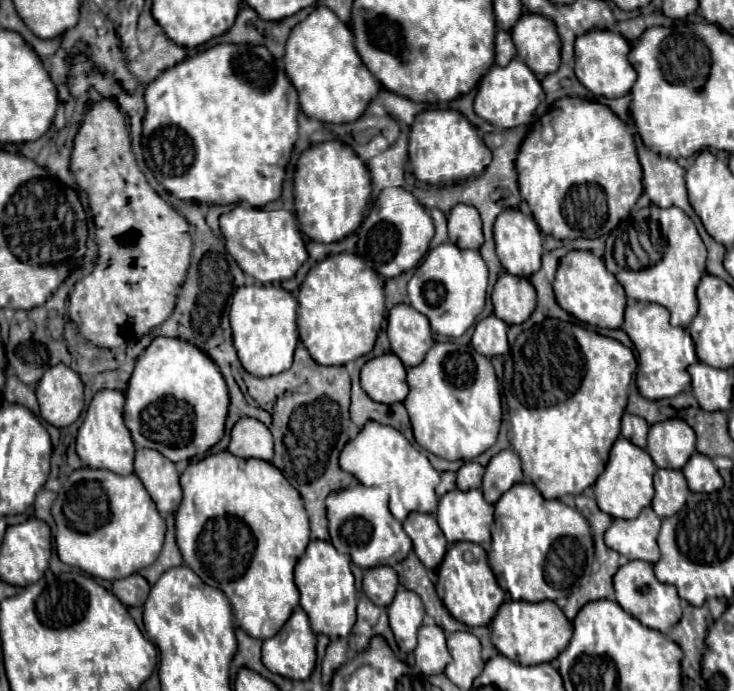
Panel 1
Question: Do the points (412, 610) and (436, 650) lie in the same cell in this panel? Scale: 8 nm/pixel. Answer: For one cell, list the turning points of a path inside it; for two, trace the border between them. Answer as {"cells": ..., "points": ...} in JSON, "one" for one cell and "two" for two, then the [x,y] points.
{"cells":"two","points":[[412,653],[415,650],[415,647],[418,643],[419,629],[426,622]]}

